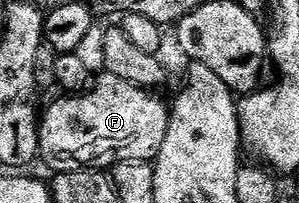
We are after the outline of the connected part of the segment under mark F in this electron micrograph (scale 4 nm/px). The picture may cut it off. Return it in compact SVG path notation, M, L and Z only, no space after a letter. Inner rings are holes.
M101 73L96 76L95 82L84 93L73 93L68 97L61 97L58 103L53 103L49 107L49 112L44 112L41 121L41 150L39 152L40 162L46 163L50 167L50 172L60 173L63 171L78 171L81 167L92 167L94 169L111 169L119 161L150 161L156 160L159 149L163 149L163 141L167 137L167 129L169 128L169 117L171 107L168 102L164 103L160 99L160 94L154 93L152 90L133 85L131 81L123 81L119 77L108 73Z

